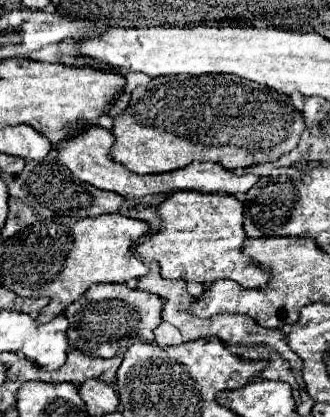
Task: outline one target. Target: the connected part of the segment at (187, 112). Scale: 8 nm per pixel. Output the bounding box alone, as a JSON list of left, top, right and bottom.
[110,75,304,175]

